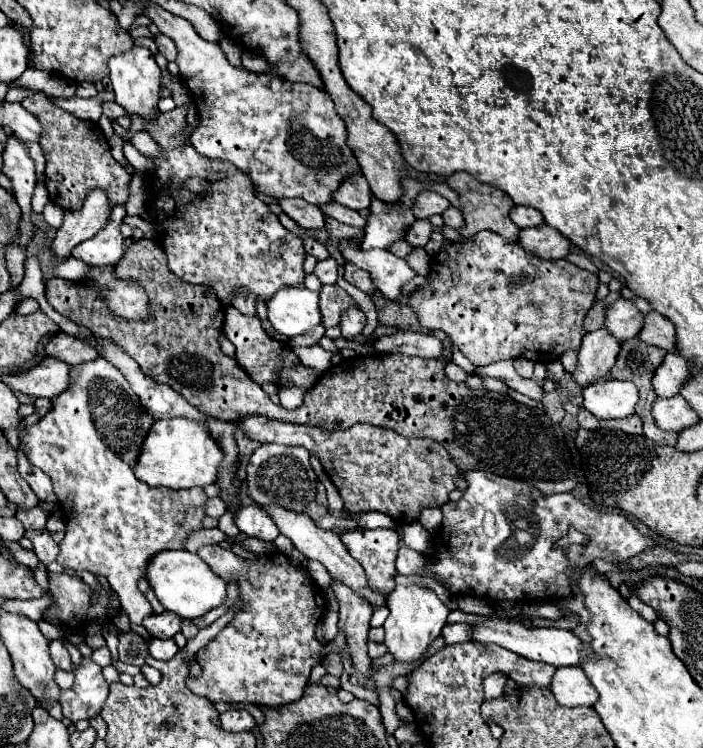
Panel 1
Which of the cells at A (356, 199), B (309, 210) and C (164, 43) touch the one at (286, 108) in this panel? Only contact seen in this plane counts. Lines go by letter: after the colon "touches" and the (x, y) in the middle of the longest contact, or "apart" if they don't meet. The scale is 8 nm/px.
A: touches (341, 184)
B: touches (300, 198)
C: touches (174, 43)

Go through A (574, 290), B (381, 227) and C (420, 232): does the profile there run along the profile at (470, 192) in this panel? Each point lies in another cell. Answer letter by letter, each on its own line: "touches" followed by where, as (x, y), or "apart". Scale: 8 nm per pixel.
A: touches (493, 232)
B: touches (455, 191)
C: apart

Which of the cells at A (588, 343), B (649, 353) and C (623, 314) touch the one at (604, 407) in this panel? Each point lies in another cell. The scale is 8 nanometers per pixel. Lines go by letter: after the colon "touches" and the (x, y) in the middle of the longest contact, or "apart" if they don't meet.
A: touches (594, 381)
B: touches (635, 386)
C: apart

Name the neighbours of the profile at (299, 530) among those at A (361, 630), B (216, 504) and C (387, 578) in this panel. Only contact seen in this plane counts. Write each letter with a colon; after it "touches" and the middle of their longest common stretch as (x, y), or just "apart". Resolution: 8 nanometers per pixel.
A: touches (354, 591)
B: apart
C: touches (362, 567)

